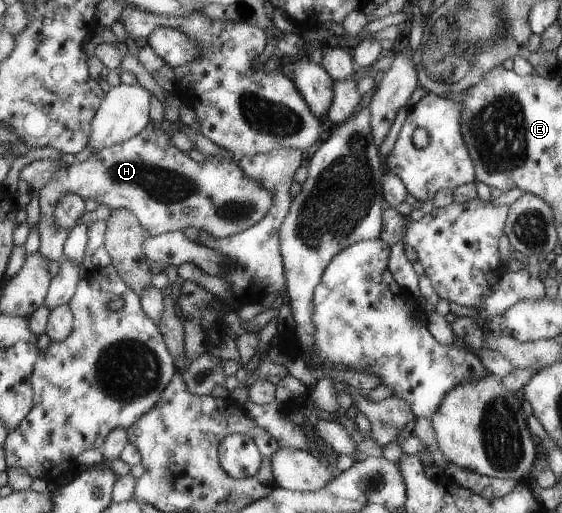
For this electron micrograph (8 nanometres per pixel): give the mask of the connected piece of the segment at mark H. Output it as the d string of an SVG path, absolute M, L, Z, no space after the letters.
M149 121L138 134L125 142L114 144L98 152L93 152L86 160L77 164L72 162L70 166L62 166L48 182L47 187L39 191L41 197L41 223L39 234L41 236L40 252L50 261L63 260L63 244L67 238L58 224L56 224L55 210L63 194L76 194L82 199L92 198L98 205L104 205L108 209L126 208L132 212L142 228L150 235L171 232L172 230L184 231L187 227L196 230L204 230L215 238L223 238L243 232L258 223L272 206L272 193L264 190L256 180L250 180L244 176L244 172L238 168L236 159L232 156L210 156L204 162L194 162L188 154L180 152L170 144L170 138L174 135L170 131L155 129L154 122Z

